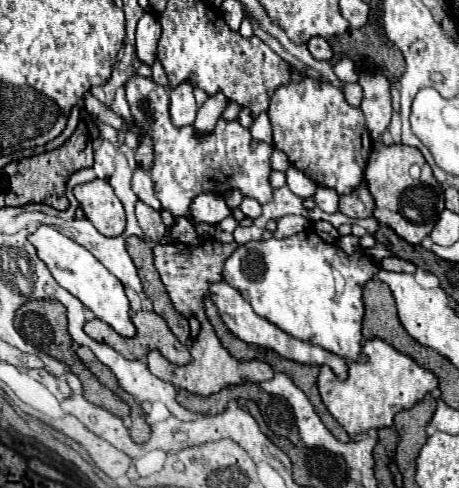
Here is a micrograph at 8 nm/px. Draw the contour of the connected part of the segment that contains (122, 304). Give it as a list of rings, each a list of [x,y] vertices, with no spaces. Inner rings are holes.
[[[39,226],[33,234],[29,234],[29,242],[37,248],[39,258],[47,264],[53,278],[69,290],[73,296],[77,296],[99,320],[107,322],[117,334],[121,336],[135,336],[135,326],[129,316],[129,300],[125,296],[123,284],[117,276],[113,276],[87,248],[77,244],[75,240],[63,236],[51,226]]]

